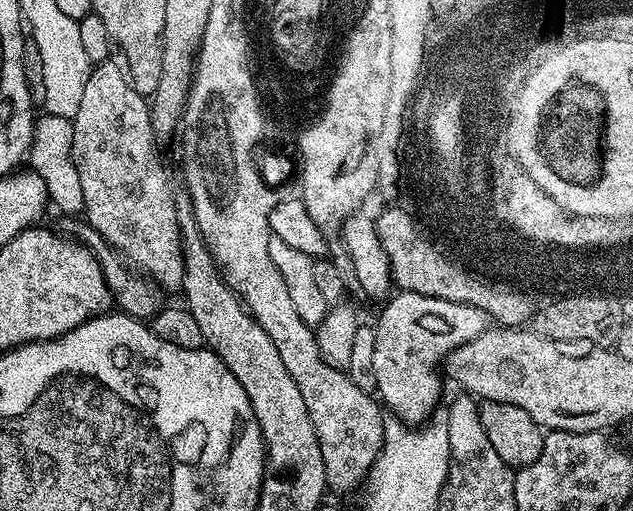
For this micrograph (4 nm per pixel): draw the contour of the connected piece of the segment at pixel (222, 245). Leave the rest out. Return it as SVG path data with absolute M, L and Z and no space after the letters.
M243 62L242 76L227 72L225 80L212 86L211 91L207 86L199 86L192 82L181 123L183 182L187 185L185 194L191 200L191 210L195 214L195 223L203 236L203 243L209 248L215 263L219 265L223 278L233 293L239 295L248 312L257 320L257 324L265 328L265 336L273 340L286 371L289 372L289 376L293 376L301 397L305 399L305 408L309 408L309 420L313 420L313 428L321 444L321 460L325 460L328 487L332 491L358 491L366 483L371 465L378 460L379 451L383 449L385 414L380 403L368 391L357 388L357 384L353 384L346 372L323 361L316 331L307 326L305 320L301 320L301 316L297 316L293 300L289 297L289 288L285 288L281 272L277 272L273 260L269 257L269 240L273 237L269 228L269 212L275 206L277 194L263 182L258 168L255 167L255 153L260 145L255 138L255 134L259 134L257 111L259 106L255 106L255 90L251 90L251 78L247 78L247 62Z

